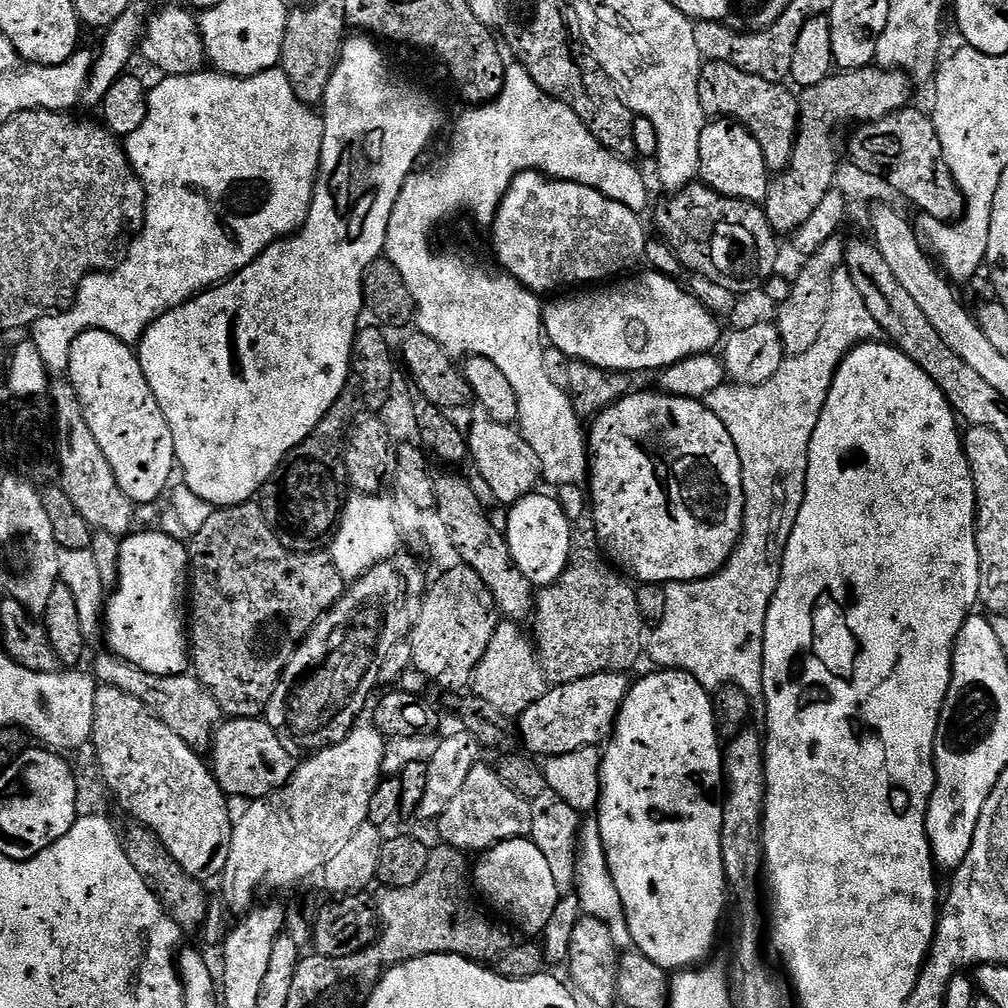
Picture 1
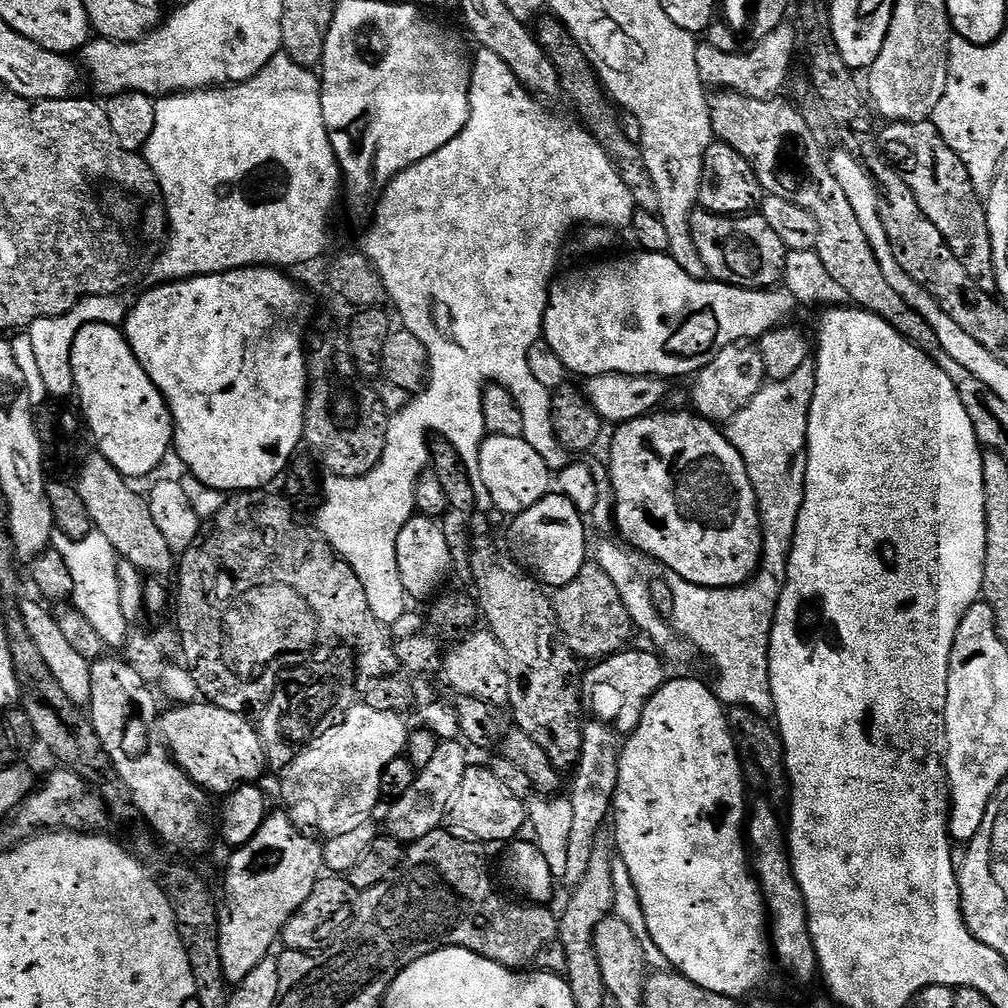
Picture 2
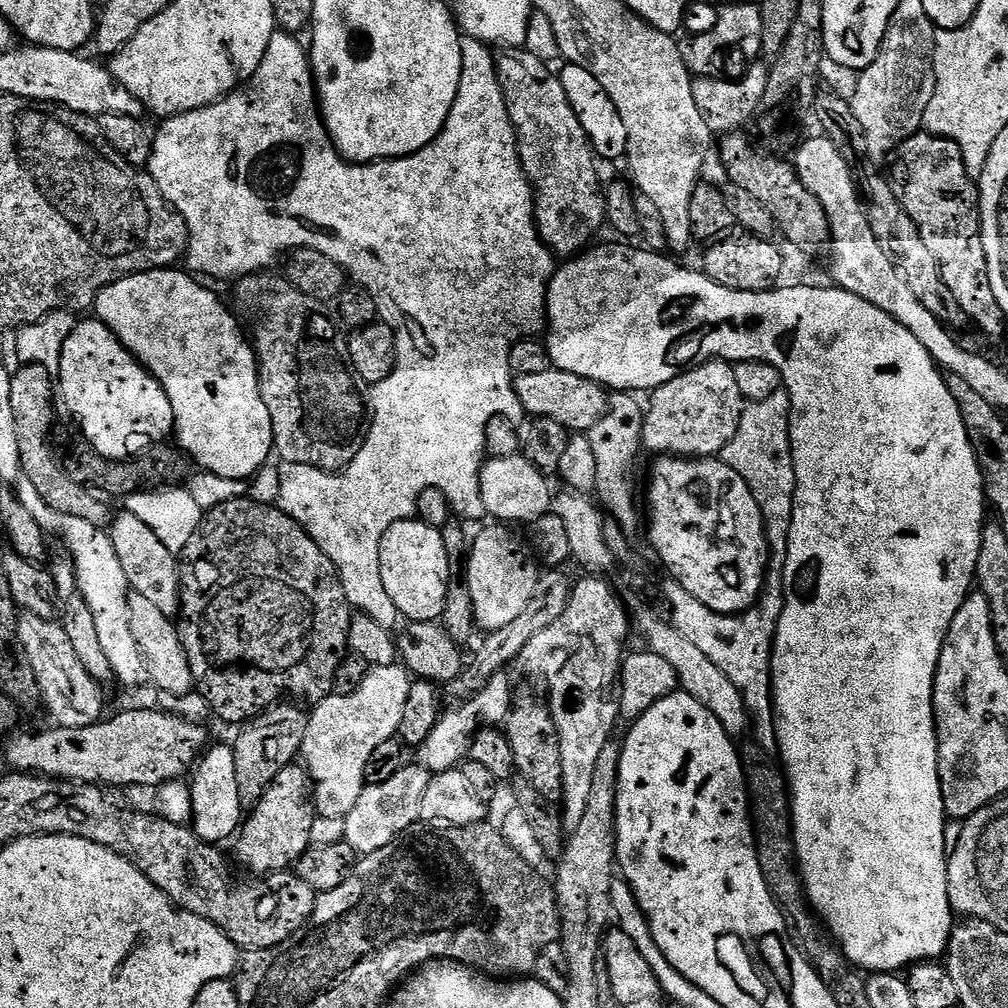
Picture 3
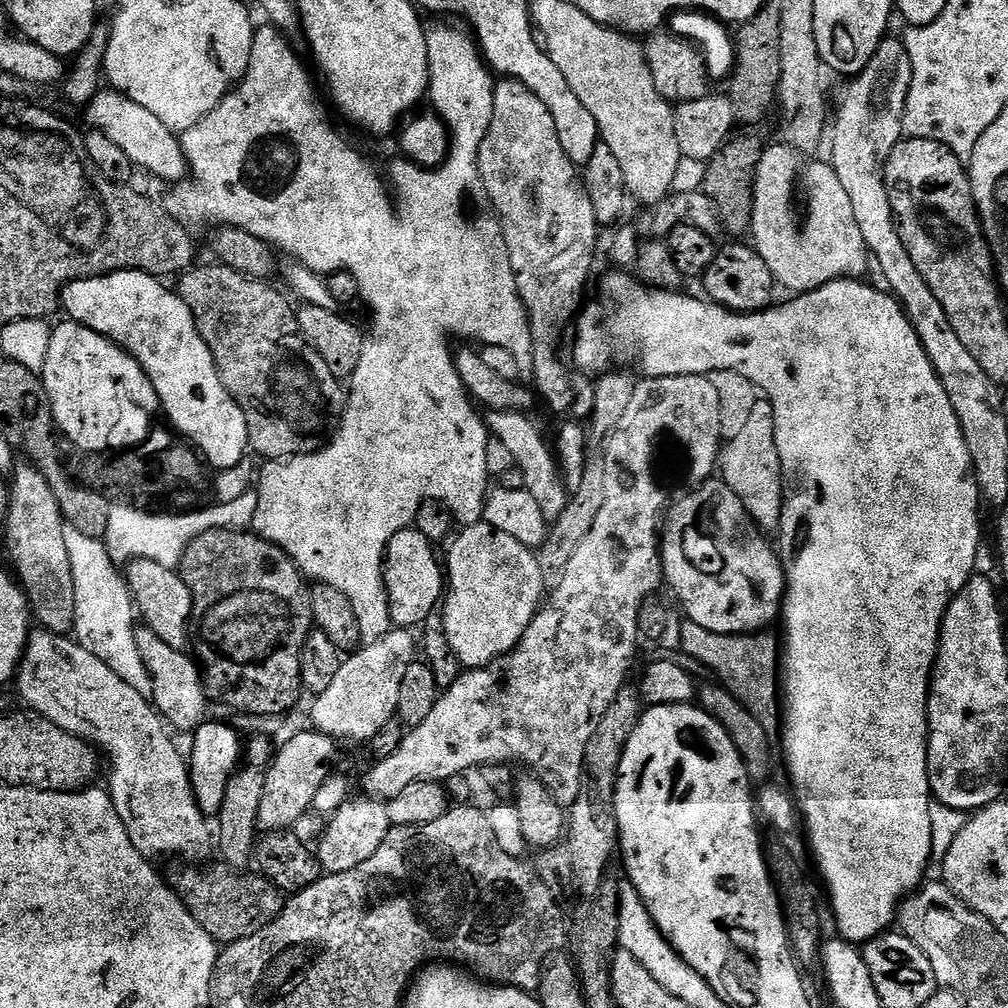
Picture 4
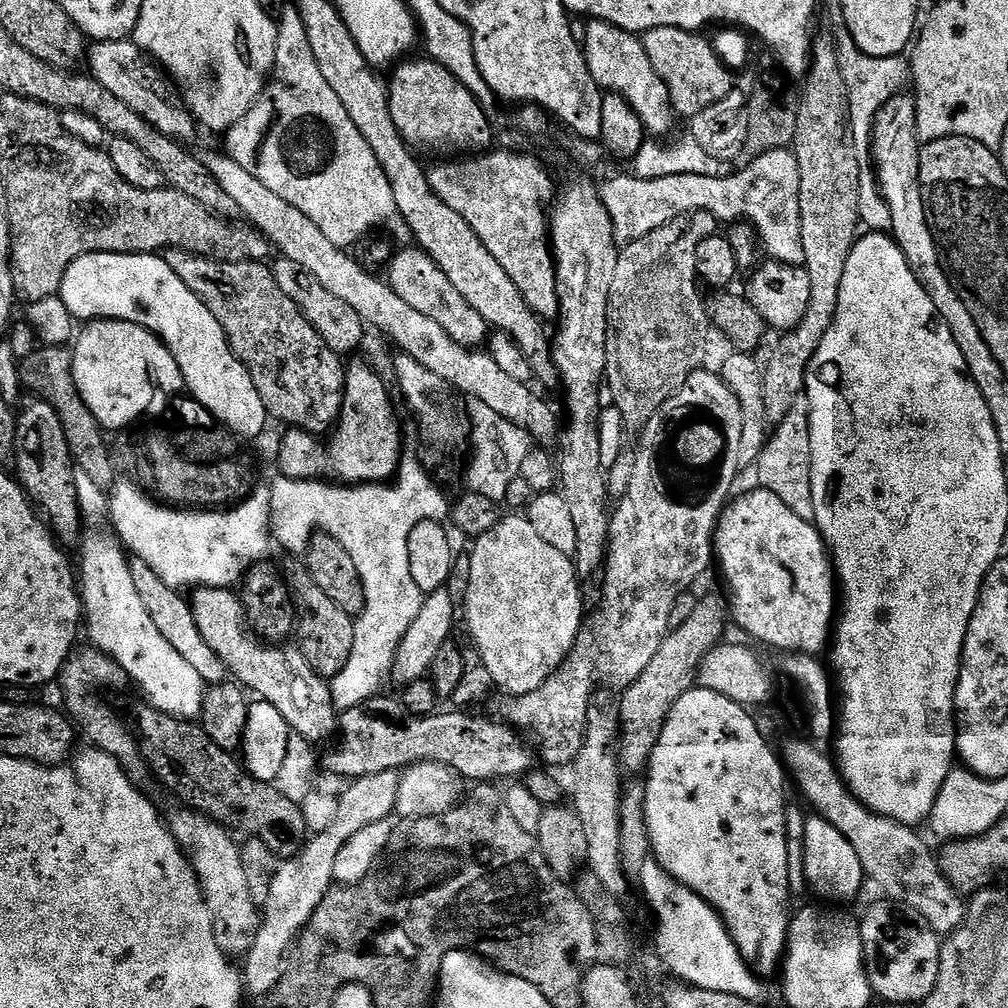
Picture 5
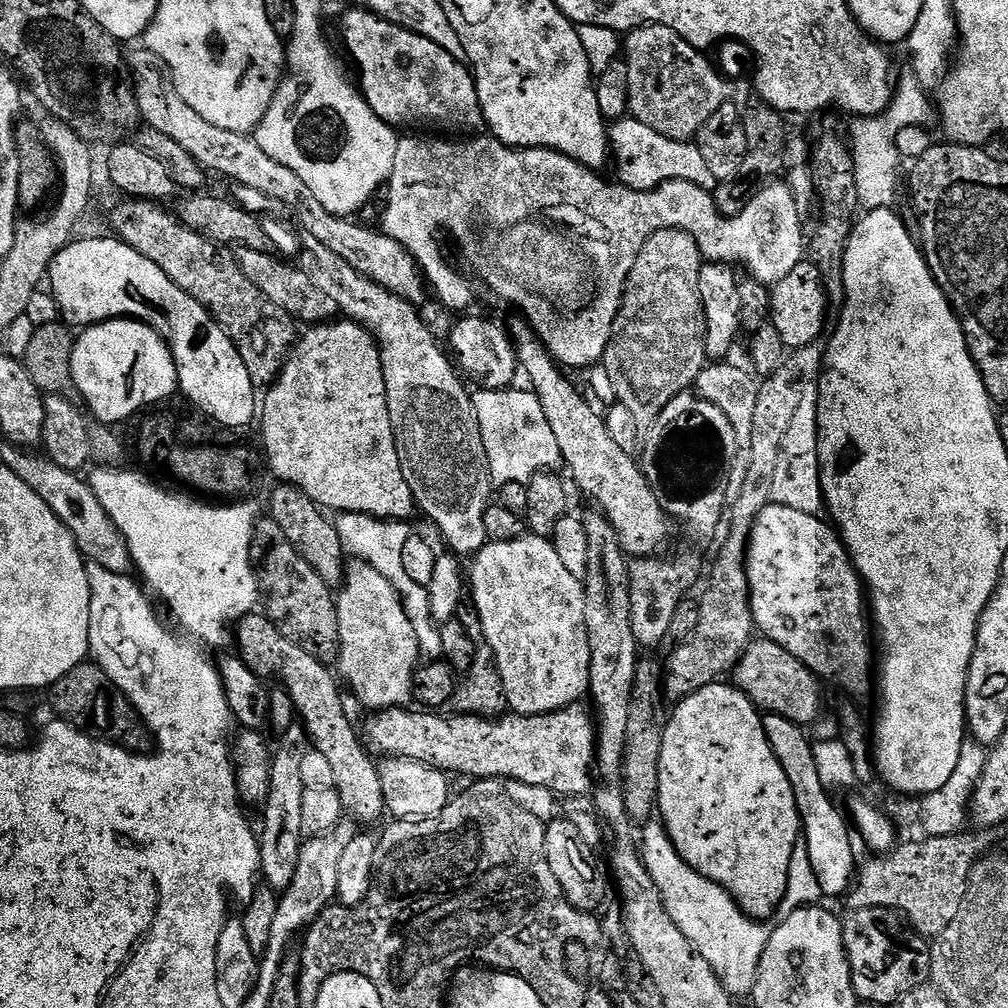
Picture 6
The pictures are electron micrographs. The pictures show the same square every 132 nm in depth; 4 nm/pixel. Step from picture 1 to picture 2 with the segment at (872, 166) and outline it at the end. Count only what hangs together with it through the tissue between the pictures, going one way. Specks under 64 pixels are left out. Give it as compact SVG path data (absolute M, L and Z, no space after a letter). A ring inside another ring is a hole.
M931 120L905 124L888 122L883 126L885 128L880 136L878 132L878 147L885 161L903 176L914 198L918 198L922 214L926 214L926 218L938 226L942 238L946 238L950 250L954 250L954 258L962 262L968 277L977 282L991 281L994 273L988 212L966 174L962 158L950 150Z

